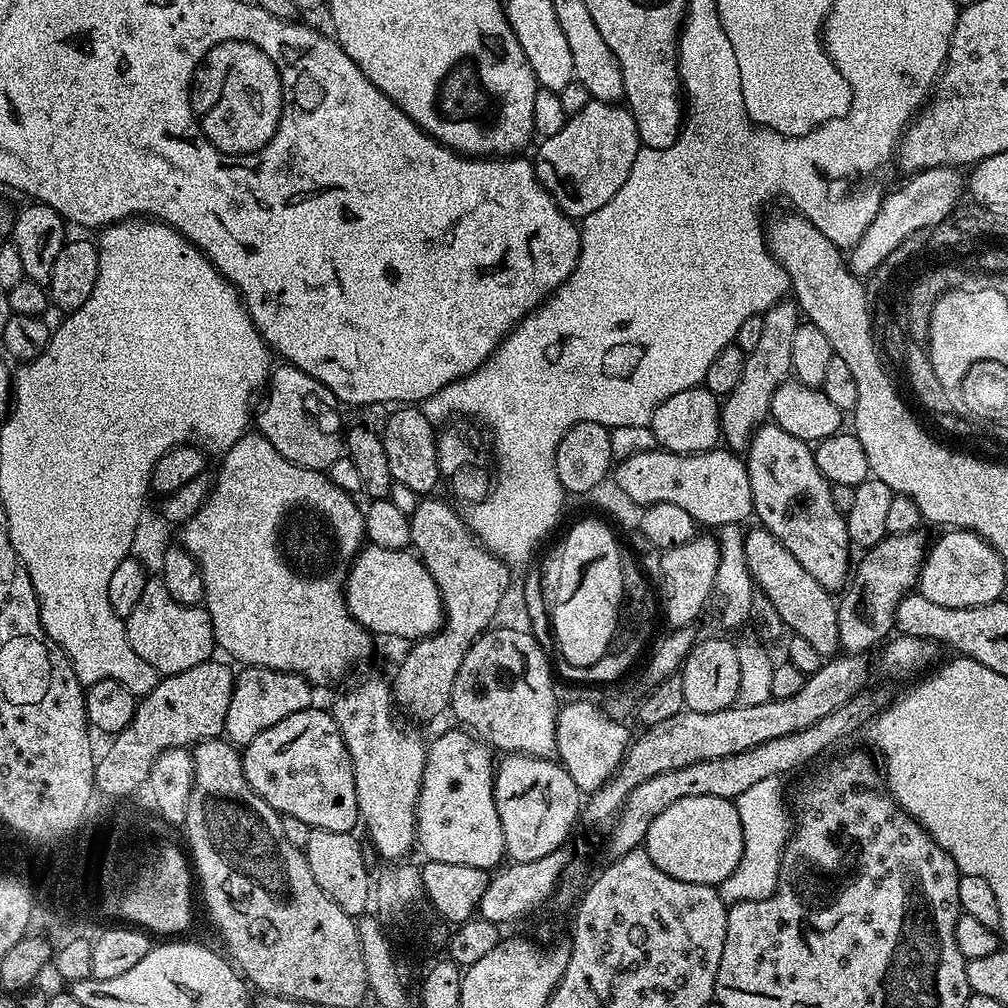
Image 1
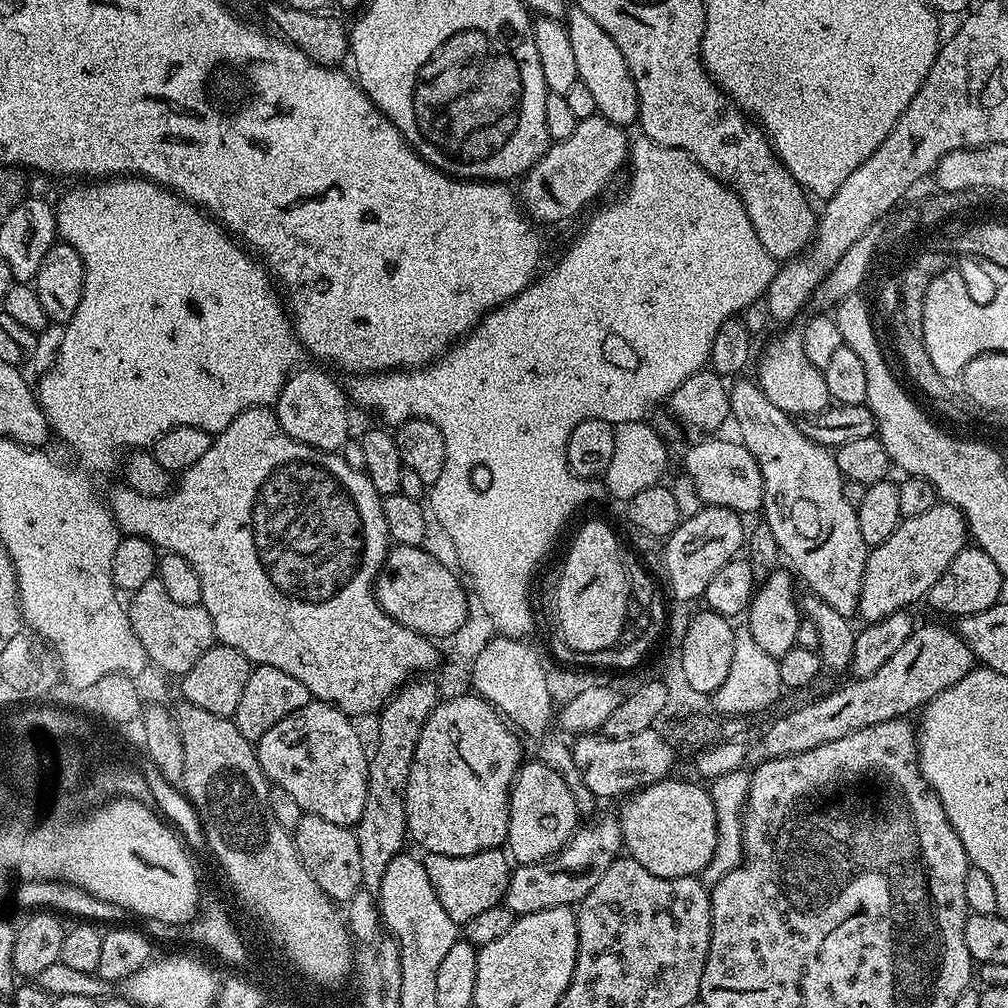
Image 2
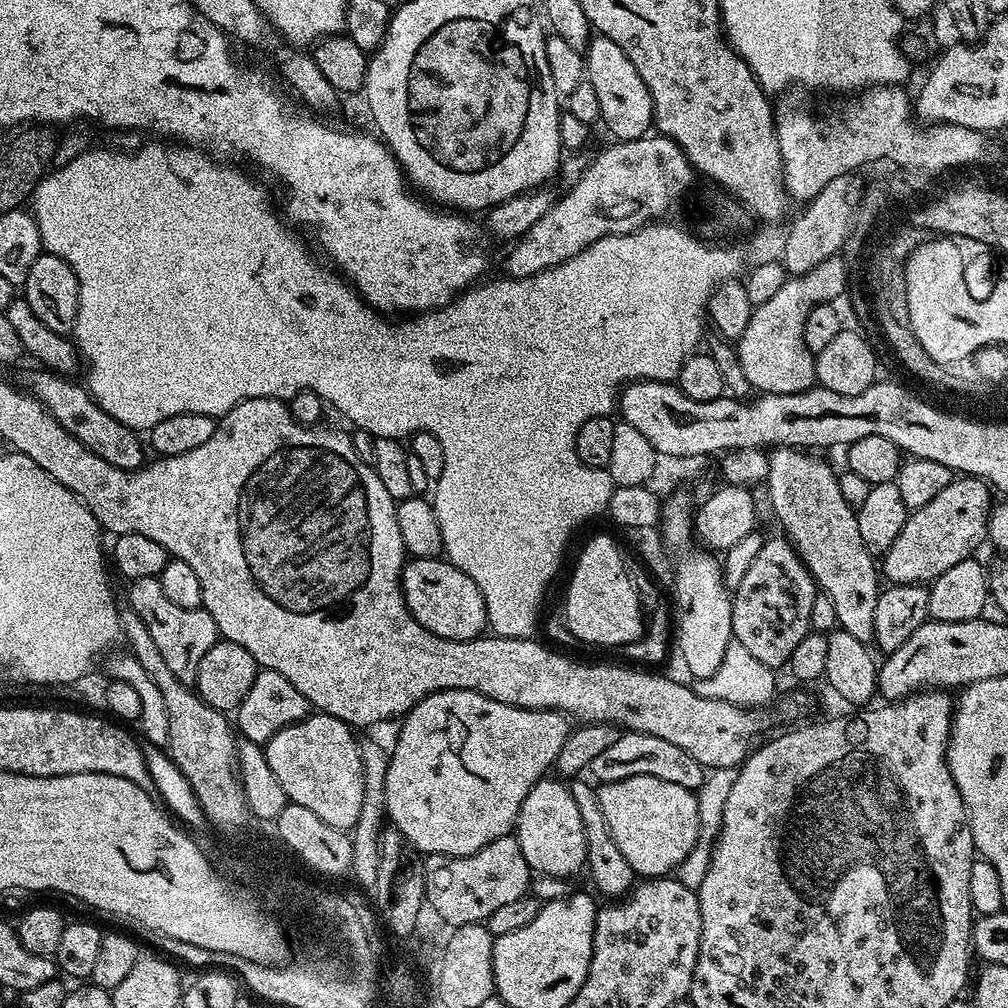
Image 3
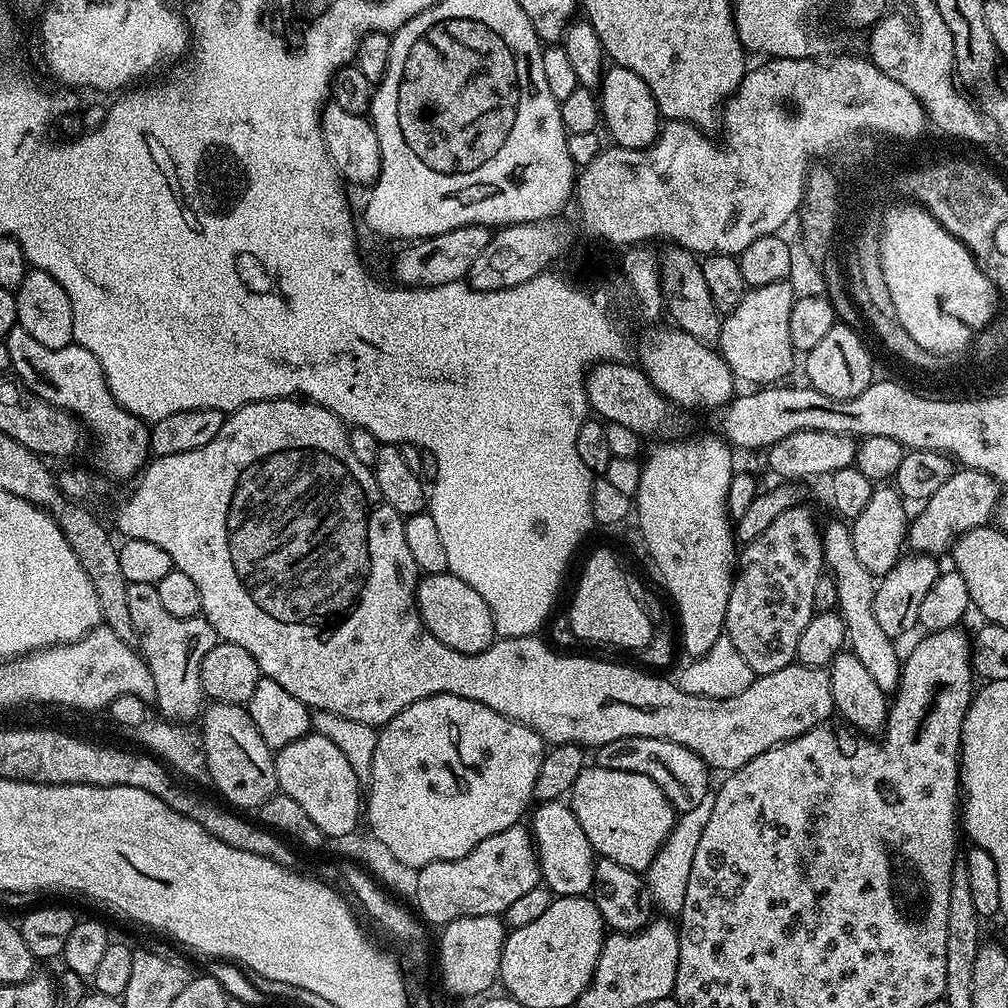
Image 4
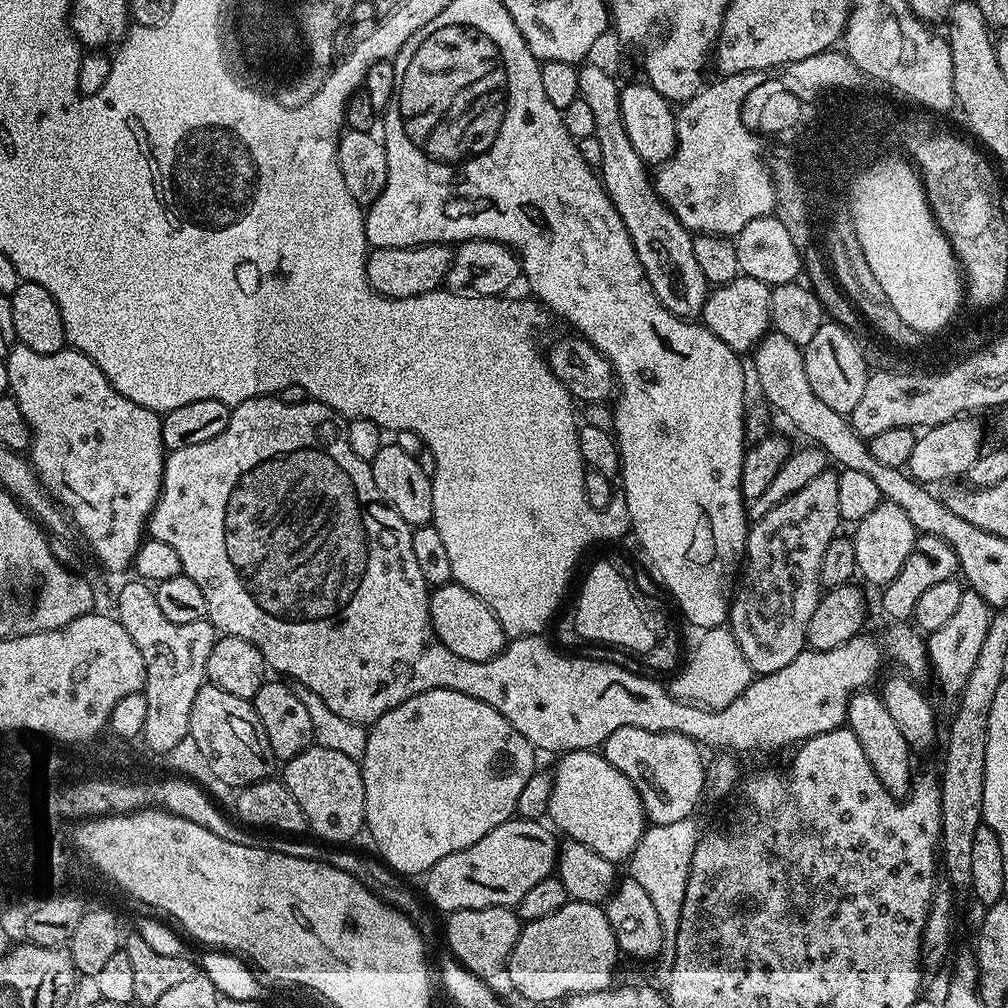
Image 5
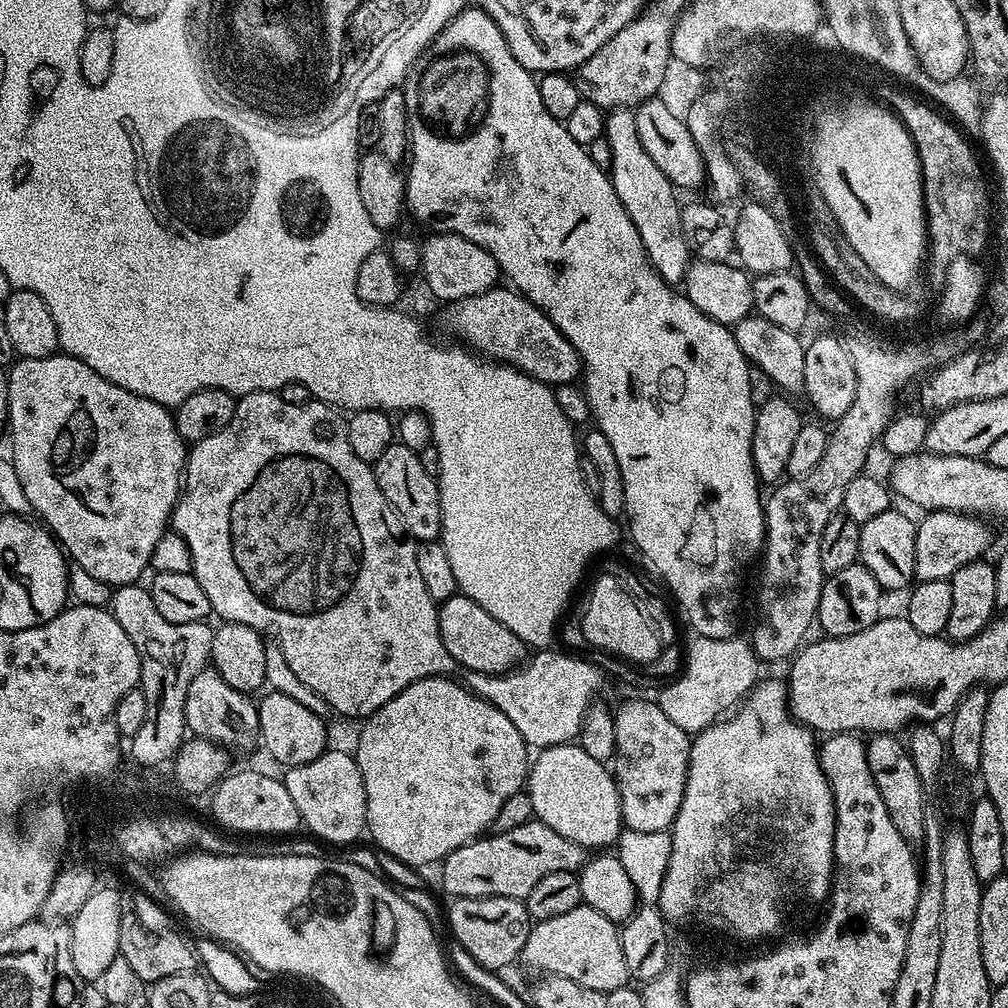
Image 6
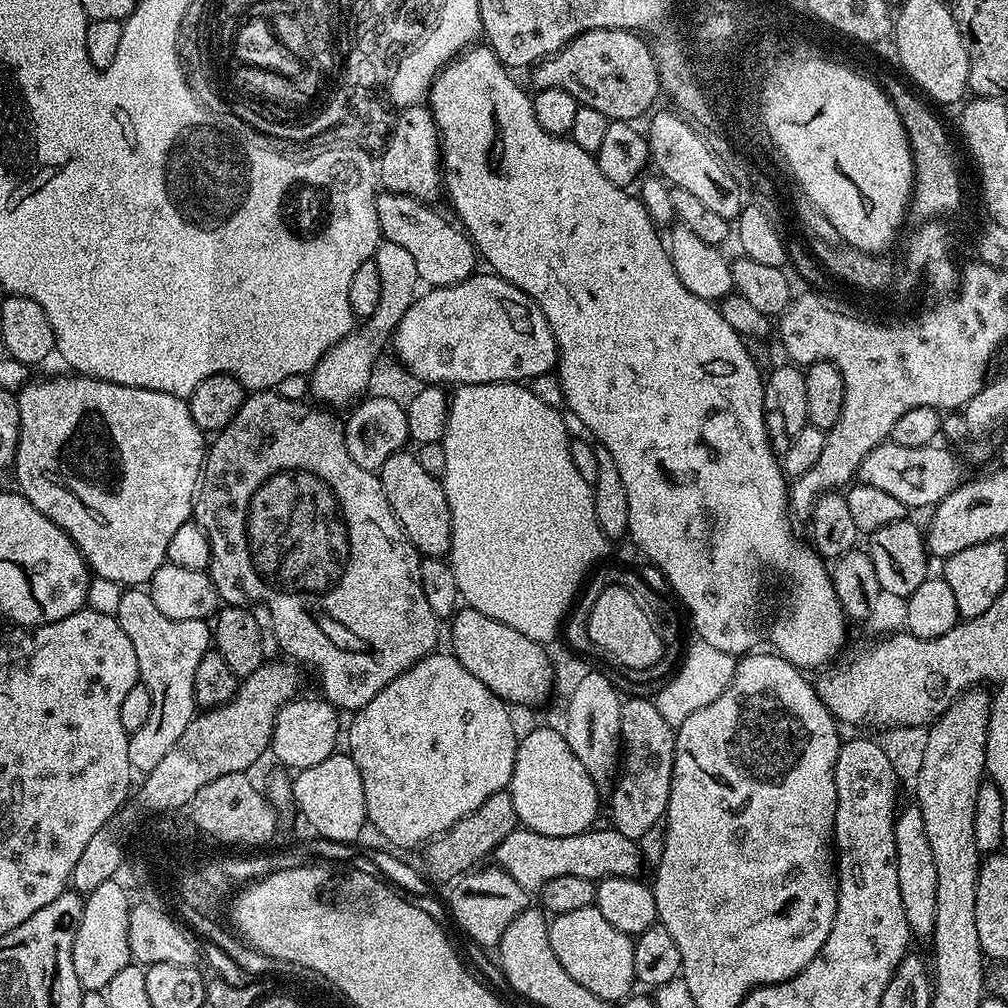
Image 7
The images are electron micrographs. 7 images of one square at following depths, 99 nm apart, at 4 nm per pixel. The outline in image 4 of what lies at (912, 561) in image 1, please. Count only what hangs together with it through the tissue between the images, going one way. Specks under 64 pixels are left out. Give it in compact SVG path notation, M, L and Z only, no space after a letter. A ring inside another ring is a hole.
M961 467L959 470L953 471L950 478L946 478L943 486L938 486L938 490L934 490L934 494L929 500L923 501L920 513L911 517L908 525L907 547L916 554L941 554L947 553L952 545L962 534L966 534L975 528L983 528L989 523L988 520L993 519L994 513L997 511L1000 497L1002 495L1002 486L990 474L986 474L982 470L974 470L973 468Z

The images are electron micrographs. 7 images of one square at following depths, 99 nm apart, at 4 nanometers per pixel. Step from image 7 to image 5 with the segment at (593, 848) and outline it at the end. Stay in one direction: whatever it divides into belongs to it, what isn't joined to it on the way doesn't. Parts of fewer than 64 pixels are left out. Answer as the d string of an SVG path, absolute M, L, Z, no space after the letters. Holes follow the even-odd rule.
M513 818L502 822L502 826L494 826L474 846L446 854L423 877L423 895L437 913L443 914L490 907L512 908L519 905L520 899L537 882L553 875L557 859L558 836L547 823Z

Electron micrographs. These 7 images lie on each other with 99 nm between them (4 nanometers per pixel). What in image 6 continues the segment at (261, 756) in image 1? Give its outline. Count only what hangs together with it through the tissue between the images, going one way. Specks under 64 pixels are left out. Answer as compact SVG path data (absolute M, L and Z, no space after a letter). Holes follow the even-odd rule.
M325 750L314 762L306 762L302 766L294 766L283 773L282 779L286 790L290 790L290 798L294 798L294 806L298 806L298 814L303 827L309 828L316 836L329 840L332 844L352 844L366 832L366 790L362 782L362 770L358 770L355 755L348 752L332 752Z

